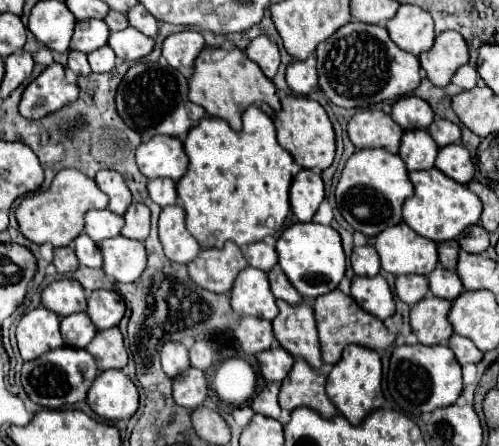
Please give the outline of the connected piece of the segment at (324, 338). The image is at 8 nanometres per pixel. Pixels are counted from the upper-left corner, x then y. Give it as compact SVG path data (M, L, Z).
M338 289L314 299L314 315L316 315L316 323L318 323L320 349L322 349L324 363L334 365L340 359L342 349L350 343L364 345L364 347L378 351L378 353L382 353L386 347L390 347L394 343L394 335L388 333L388 329L384 327L384 323L380 319L364 313L364 309L360 309L350 295L344 295Z

